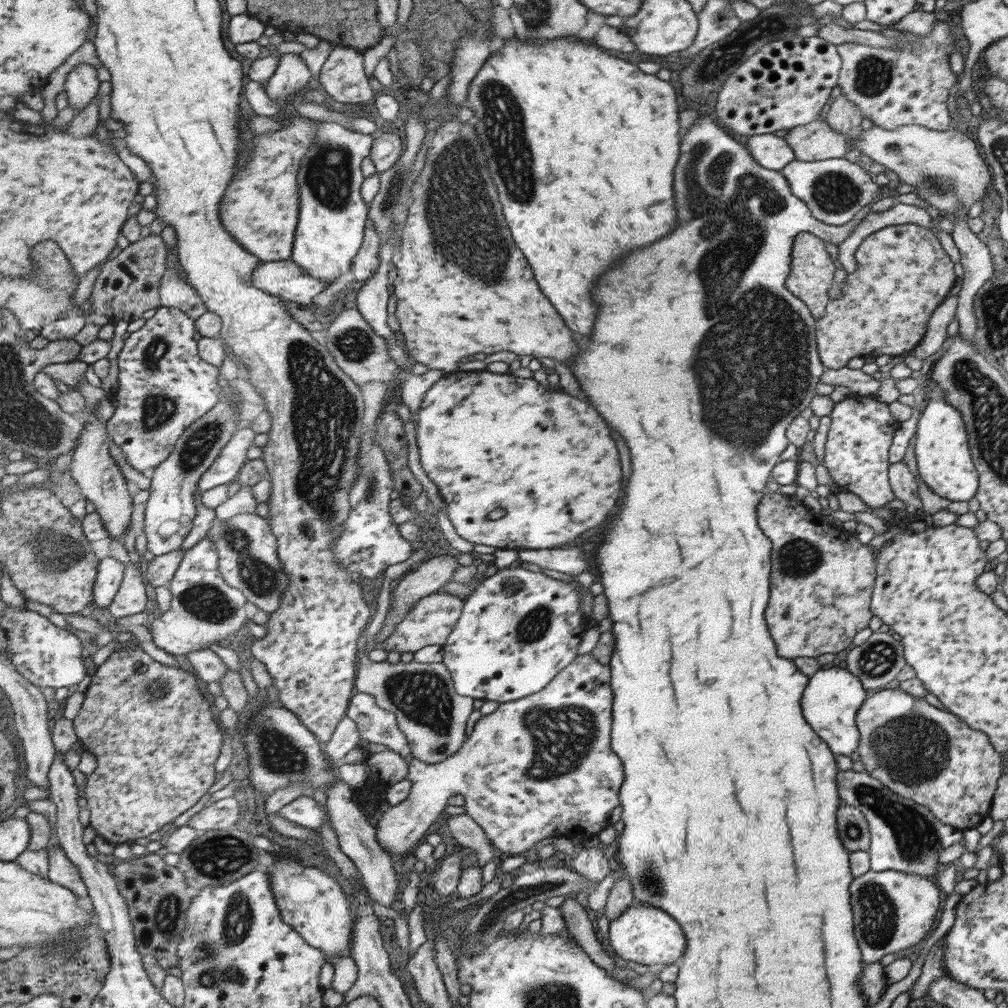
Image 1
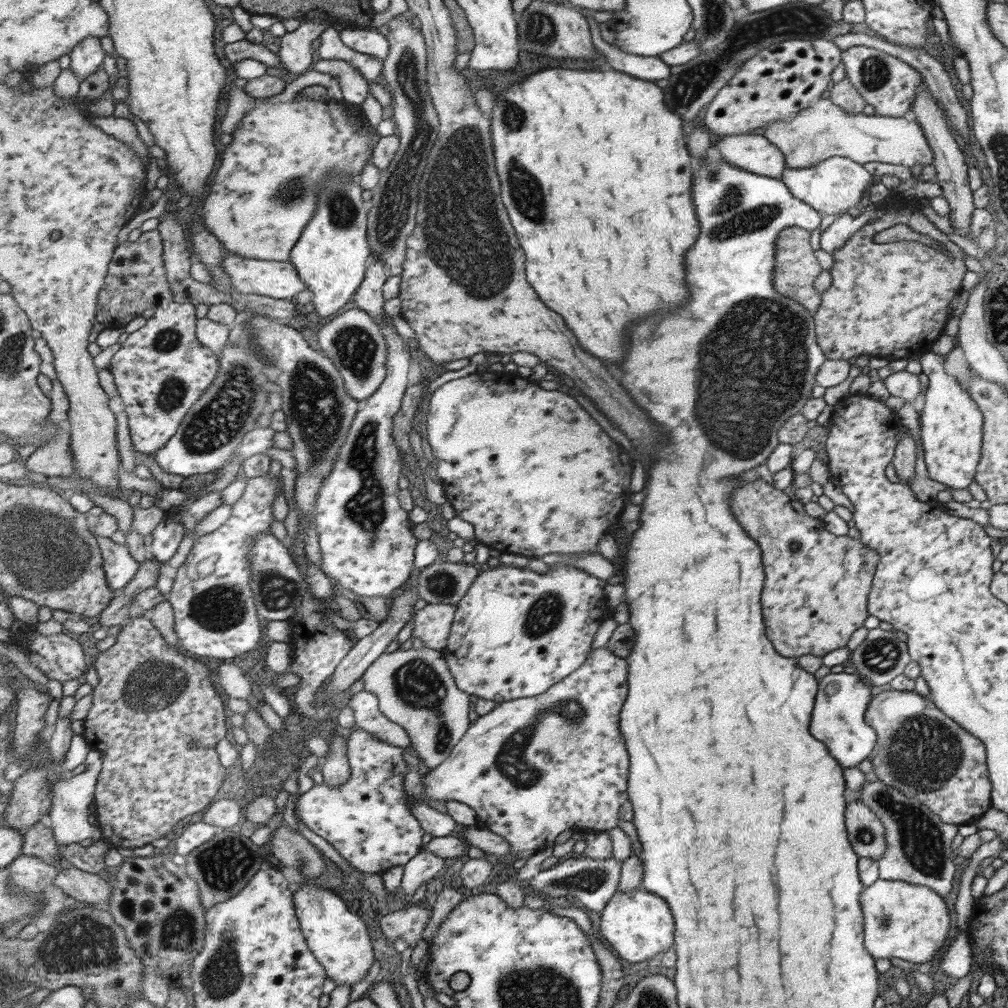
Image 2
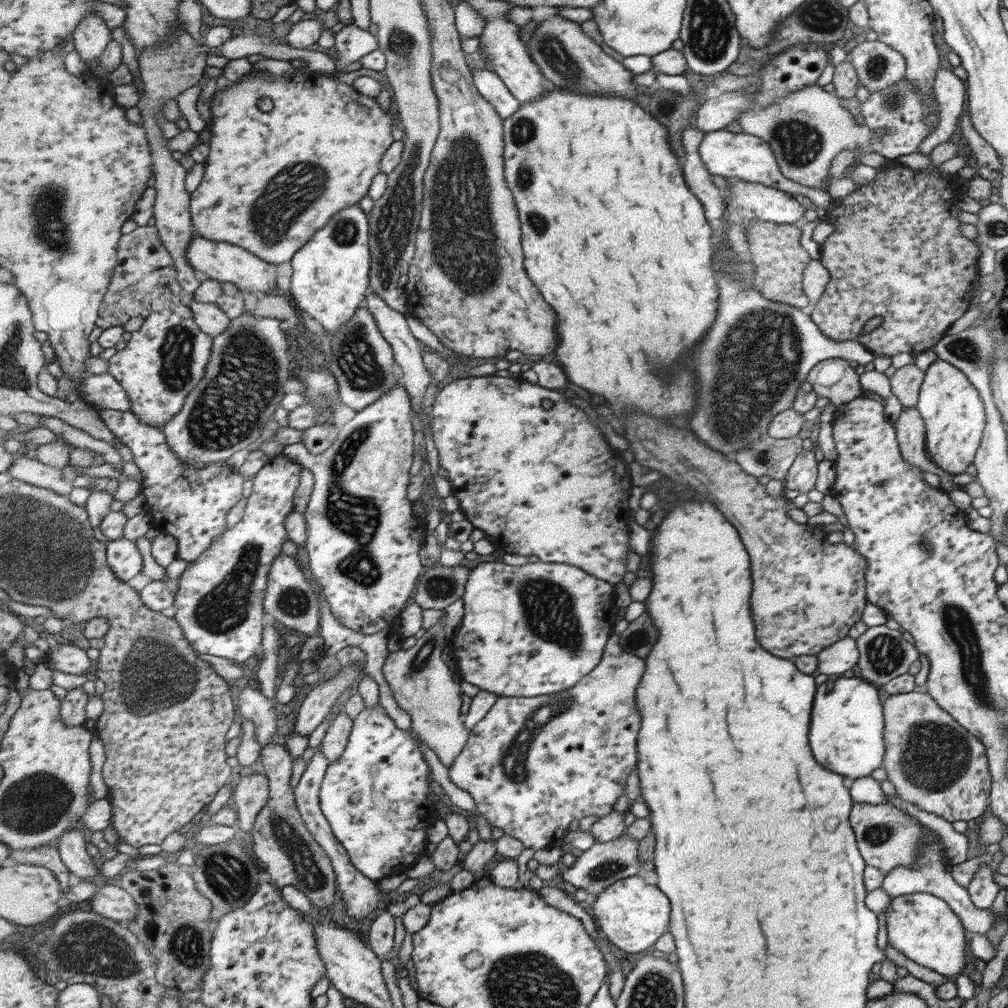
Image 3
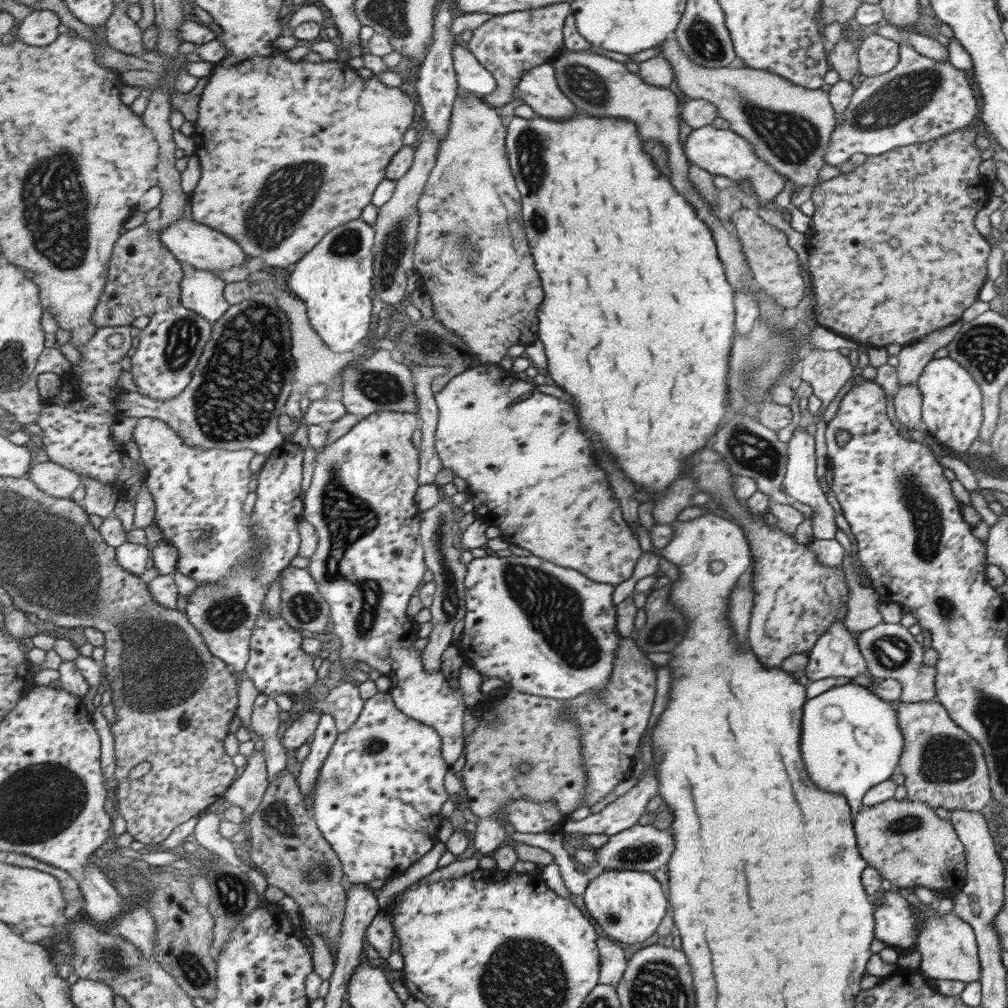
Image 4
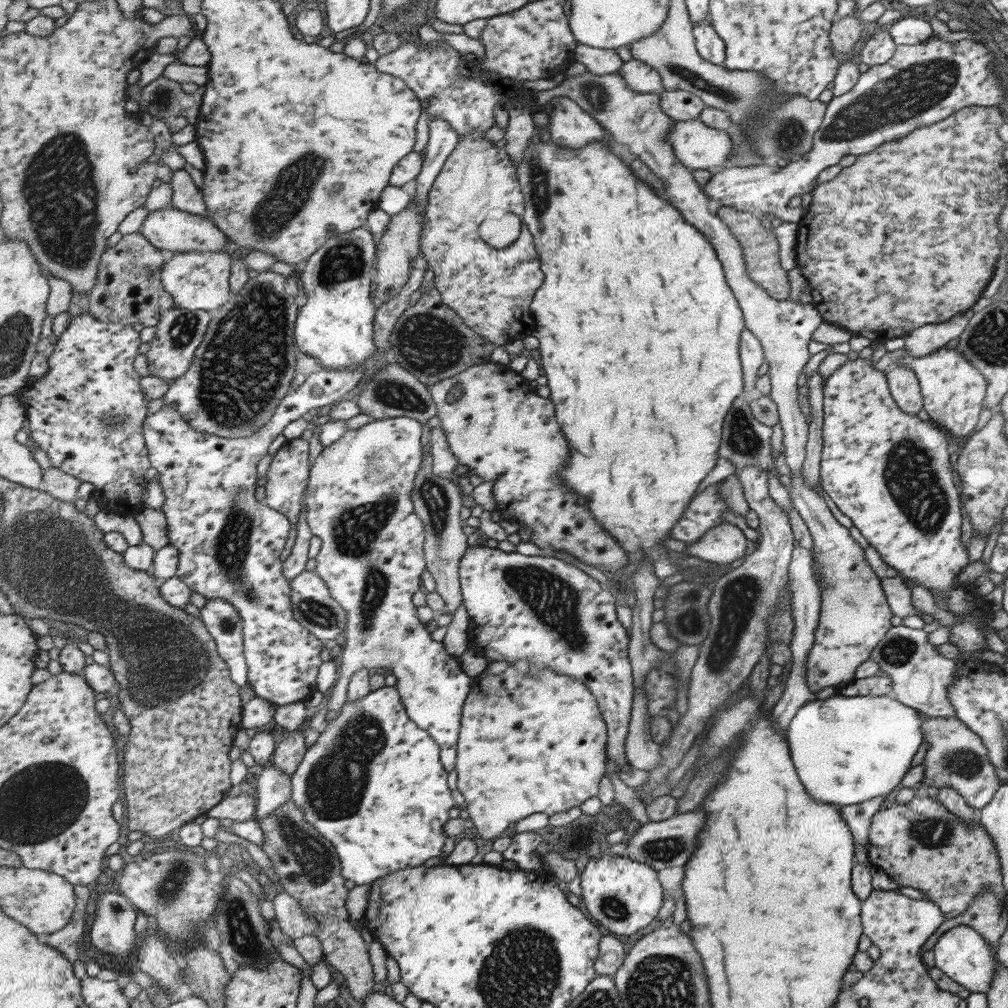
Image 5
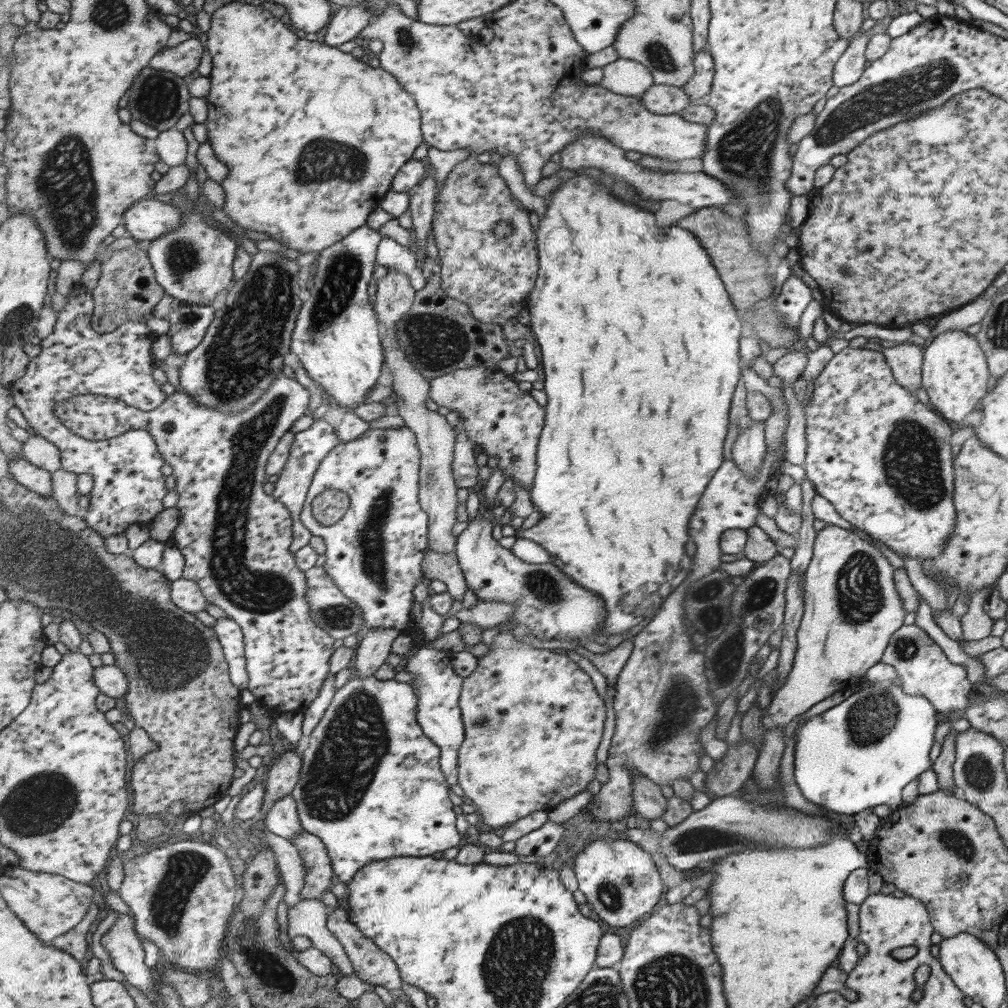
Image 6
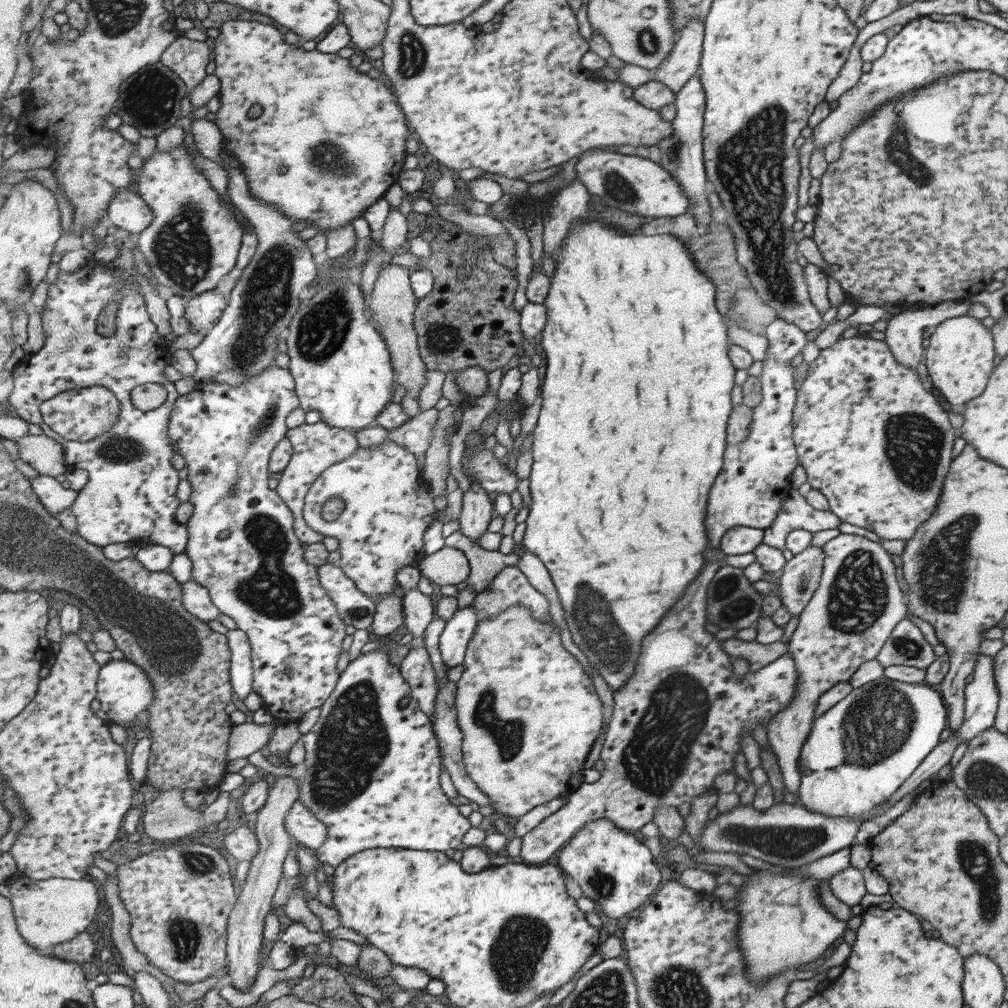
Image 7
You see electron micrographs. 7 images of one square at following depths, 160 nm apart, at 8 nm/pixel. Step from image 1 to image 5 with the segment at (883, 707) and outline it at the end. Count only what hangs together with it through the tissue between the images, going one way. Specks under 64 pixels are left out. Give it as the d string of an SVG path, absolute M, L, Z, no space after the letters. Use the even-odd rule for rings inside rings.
M920 714L920 717L922 742L927 744L927 750L923 755L923 779L918 793L923 793L928 786L950 786L971 808L982 809L991 800L1000 782L980 738L956 720L955 716L933 718Z

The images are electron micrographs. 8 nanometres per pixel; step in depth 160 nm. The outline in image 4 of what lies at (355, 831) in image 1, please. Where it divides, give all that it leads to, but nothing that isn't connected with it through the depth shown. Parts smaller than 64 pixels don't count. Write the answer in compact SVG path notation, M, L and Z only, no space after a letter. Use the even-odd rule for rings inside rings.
M349 682L332 689L322 701L310 697L307 708L334 714L337 731L343 734L357 723L365 703L366 701L361 698L359 685Z

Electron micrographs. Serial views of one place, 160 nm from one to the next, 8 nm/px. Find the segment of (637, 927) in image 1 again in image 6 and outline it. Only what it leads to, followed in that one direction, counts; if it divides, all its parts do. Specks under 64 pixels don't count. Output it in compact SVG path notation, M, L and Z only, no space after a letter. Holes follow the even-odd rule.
M597 839L575 857L574 870L580 882L579 889L586 894L588 904L598 918L611 927L625 928L639 920L643 921L663 898L664 875L659 873L649 849L648 845L639 847L630 840Z

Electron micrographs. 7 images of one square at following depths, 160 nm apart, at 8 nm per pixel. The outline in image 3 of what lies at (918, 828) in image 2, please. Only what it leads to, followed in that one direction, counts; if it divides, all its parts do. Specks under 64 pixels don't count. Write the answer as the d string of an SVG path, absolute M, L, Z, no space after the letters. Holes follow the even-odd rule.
M927 839L918 846L918 858L917 863L921 865L921 868L917 868L917 870L909 870L909 868L903 868L903 866L893 868L893 870L884 874L880 889L884 890L889 898L900 894L918 892L935 895L952 910L952 913L961 921L965 930L985 936L986 932L991 928L994 918L989 913L989 909L976 909L966 890L953 880L950 870L947 870L947 866L941 860L940 846Z

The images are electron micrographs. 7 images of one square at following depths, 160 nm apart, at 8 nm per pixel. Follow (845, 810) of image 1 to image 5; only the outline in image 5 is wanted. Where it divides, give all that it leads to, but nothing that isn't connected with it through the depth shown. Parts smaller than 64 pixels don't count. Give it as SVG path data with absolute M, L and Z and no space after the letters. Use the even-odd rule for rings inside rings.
M922 793L914 796L907 803L898 804L894 801L884 809L875 812L875 814L873 814L869 819L867 844L865 844L865 848L867 860L870 865L884 871L891 879L899 884L899 886L910 886L911 888L920 890L924 894L925 899L929 902L934 902L941 910L943 910L944 921L961 914L967 908L967 905L973 900L973 897L985 889L991 889L996 894L996 897L1002 902L1002 906L1006 907L1004 902L1004 890L1001 884L999 858L991 837L982 829L982 826L978 824L978 821L974 822L974 824L964 824L964 822L958 820L958 818L954 814L951 814L944 806L941 806L937 800L933 800L931 797L925 796Z

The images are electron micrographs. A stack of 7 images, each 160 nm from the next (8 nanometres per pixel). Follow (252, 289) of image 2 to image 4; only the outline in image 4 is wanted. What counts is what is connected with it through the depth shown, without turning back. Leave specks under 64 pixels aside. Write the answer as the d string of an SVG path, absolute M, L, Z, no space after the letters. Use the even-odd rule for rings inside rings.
M190 214L184 215L177 222L174 222L171 226L168 226L166 230L160 229L160 237L164 242L164 245L181 261L183 265L192 266L199 270L231 270L235 266L243 266L247 262L249 256L245 250L237 243L233 238L194 220Z

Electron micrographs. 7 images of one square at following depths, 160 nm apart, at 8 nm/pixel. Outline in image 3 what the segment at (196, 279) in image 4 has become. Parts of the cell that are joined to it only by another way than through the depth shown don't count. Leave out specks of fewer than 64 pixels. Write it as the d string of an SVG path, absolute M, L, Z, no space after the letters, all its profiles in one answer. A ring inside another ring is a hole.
M191 301L190 306L194 310L194 317L199 328L211 338L217 338L230 328L232 318L225 310L221 310L216 302Z

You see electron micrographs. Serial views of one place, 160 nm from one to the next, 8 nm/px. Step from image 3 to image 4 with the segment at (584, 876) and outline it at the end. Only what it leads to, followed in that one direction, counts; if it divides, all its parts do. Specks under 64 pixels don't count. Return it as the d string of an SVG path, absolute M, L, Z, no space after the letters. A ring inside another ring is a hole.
M650 823L639 824L610 836L610 841L596 849L596 861L599 872L635 870L654 873L655 870L668 866L675 850L674 834L670 829L658 830Z

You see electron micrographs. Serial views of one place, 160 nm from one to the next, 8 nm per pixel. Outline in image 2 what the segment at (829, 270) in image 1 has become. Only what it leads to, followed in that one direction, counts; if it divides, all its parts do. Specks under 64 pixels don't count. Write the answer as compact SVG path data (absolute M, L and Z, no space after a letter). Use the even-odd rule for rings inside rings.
M791 226L784 228L777 235L775 241L774 269L772 282L774 291L783 297L796 300L804 306L810 313L818 309L821 297L820 292L814 289L813 281L822 269L813 255L813 250L809 244L810 231Z

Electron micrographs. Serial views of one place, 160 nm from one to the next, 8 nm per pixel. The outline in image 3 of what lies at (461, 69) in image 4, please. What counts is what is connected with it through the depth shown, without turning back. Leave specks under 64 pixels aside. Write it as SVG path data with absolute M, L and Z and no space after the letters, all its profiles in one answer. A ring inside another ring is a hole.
M491 68L472 70L474 81L480 93L495 107L503 120L521 110L521 102L503 83L503 79Z

